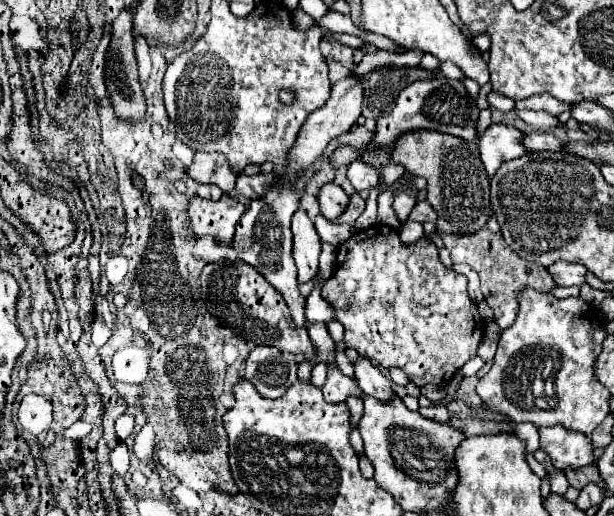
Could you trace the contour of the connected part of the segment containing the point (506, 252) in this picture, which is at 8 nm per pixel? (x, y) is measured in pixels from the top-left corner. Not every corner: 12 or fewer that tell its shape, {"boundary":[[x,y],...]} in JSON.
{"boundary":[[482,227],[438,233],[454,263],[480,275],[494,321],[508,329],[518,291],[550,293],[546,267],[518,257]]}

